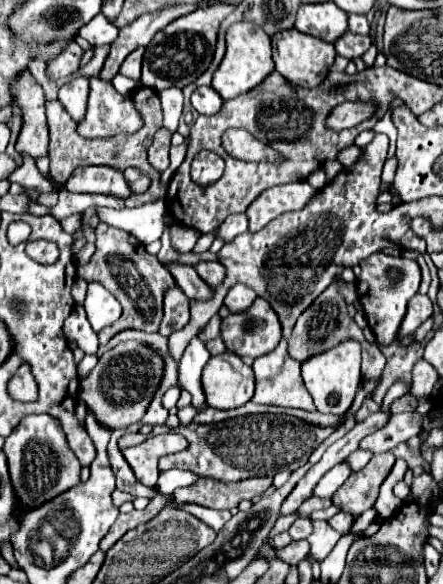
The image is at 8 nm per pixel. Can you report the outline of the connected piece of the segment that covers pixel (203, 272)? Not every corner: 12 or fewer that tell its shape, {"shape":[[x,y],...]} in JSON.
{"shape":[[199,262],[195,270],[209,286],[225,278],[221,262]]}

